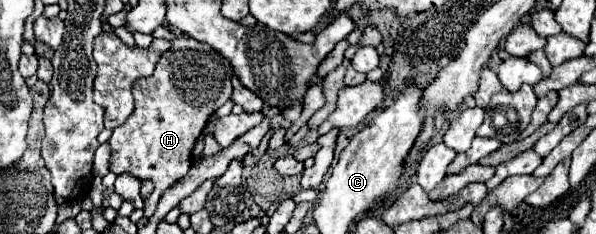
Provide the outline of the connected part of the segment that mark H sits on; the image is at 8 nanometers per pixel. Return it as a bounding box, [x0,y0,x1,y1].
[109,38,231,218]

